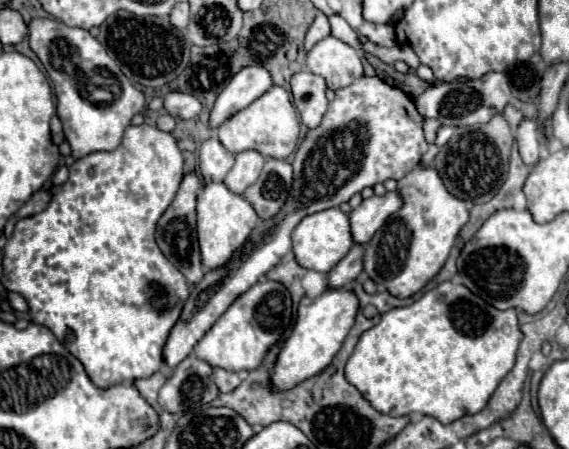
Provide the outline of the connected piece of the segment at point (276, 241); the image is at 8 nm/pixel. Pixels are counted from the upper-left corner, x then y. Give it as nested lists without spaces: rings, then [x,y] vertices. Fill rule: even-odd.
[[[364,75],[358,79],[358,83],[336,91],[336,97],[330,101],[322,123],[308,131],[296,151],[292,163],[294,187],[286,207],[282,207],[274,219],[258,221],[242,251],[238,251],[238,255],[234,255],[234,259],[222,267],[222,271],[206,271],[202,281],[192,287],[180,319],[172,327],[164,345],[164,365],[174,369],[180,361],[184,361],[192,353],[198,339],[204,337],[204,333],[230,307],[230,303],[280,263],[282,255],[292,249],[292,229],[306,215],[338,207],[354,193],[360,193],[364,187],[374,187],[386,179],[402,179],[402,175],[406,175],[406,171],[410,171],[428,151],[422,125],[424,119],[418,115],[414,101],[378,77]],[[348,131],[354,133],[354,141],[350,143],[346,139],[350,135]]]

